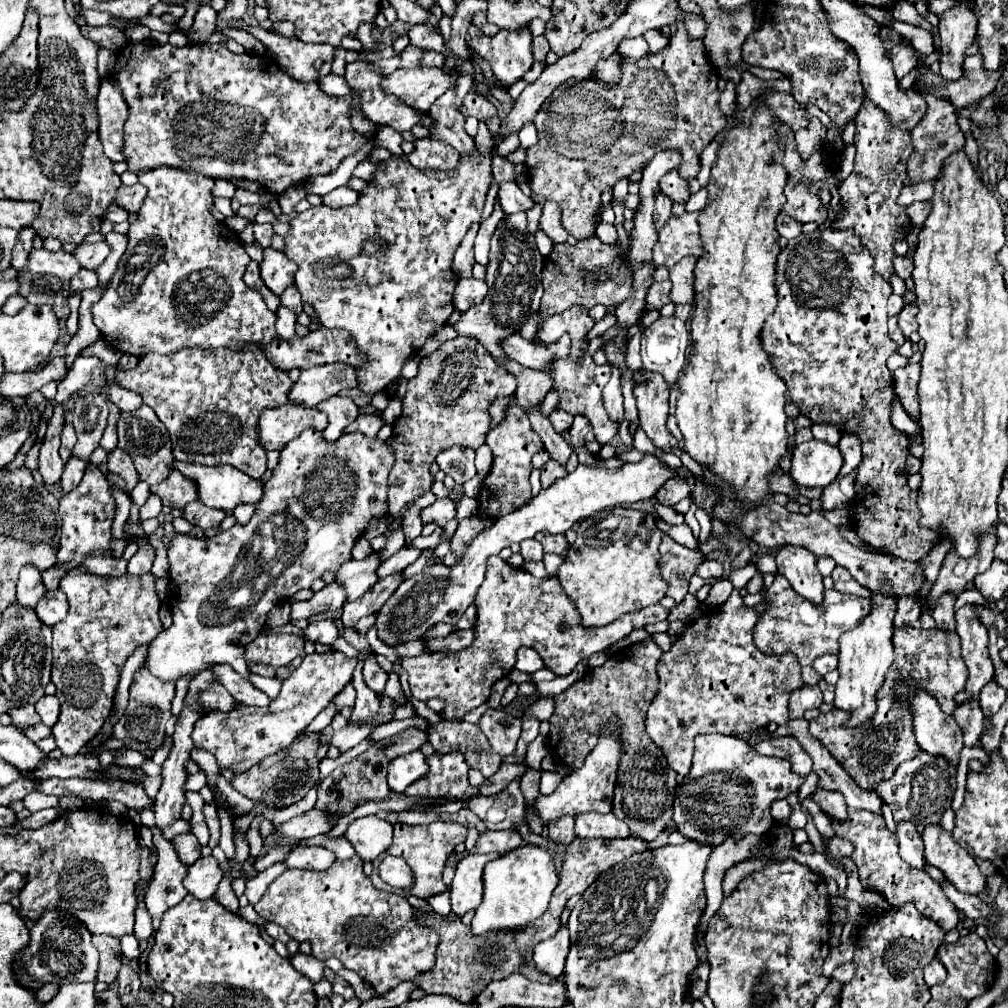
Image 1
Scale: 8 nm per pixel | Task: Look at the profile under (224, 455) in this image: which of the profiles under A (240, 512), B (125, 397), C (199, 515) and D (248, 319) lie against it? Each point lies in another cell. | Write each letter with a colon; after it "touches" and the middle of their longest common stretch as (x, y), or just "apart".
A: apart
B: touches (131, 390)
C: apart
D: touches (194, 347)

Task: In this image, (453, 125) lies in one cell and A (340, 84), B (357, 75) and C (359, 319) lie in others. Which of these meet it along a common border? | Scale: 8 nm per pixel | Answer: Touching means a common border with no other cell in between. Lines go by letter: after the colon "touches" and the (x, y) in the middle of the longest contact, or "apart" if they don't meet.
A: apart
B: touches (430, 119)
C: touches (470, 157)

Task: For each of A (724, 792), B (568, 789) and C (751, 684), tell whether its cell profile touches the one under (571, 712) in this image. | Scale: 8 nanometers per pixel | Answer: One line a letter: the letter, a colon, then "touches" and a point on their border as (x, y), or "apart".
A: touches (673, 800)
B: touches (617, 768)
C: touches (646, 717)

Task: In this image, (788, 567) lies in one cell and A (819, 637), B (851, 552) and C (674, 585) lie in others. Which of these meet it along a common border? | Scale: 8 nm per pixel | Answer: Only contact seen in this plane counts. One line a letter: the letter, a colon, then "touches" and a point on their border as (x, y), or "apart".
A: touches (790, 584)
B: touches (797, 546)
C: apart

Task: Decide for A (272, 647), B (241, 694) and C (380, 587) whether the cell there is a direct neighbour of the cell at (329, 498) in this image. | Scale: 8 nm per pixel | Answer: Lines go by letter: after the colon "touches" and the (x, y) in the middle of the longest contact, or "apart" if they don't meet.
A: touches (246, 645)
B: touches (232, 668)
C: apart

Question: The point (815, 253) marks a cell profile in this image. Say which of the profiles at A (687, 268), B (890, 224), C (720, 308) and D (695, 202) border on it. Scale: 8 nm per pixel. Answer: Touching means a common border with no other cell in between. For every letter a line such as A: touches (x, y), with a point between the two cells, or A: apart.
A: apart
B: touches (865, 249)
C: touches (762, 327)
D: apart

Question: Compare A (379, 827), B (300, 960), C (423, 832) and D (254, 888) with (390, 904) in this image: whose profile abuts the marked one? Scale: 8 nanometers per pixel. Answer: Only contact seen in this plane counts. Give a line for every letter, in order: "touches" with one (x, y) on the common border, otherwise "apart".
A: touches (359, 858)
B: touches (325, 959)
C: touches (384, 890)
D: touches (269, 885)

